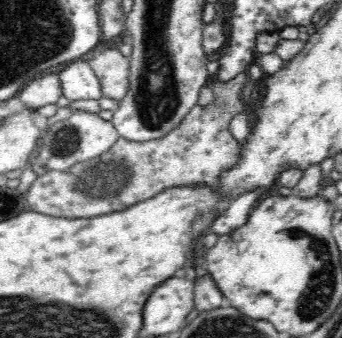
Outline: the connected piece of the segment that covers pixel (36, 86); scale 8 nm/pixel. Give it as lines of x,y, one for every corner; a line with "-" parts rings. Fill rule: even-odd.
56,74
29,82
18,94
22,104
28,110
36,110
47,104
56,104
60,96
62,96
62,89

